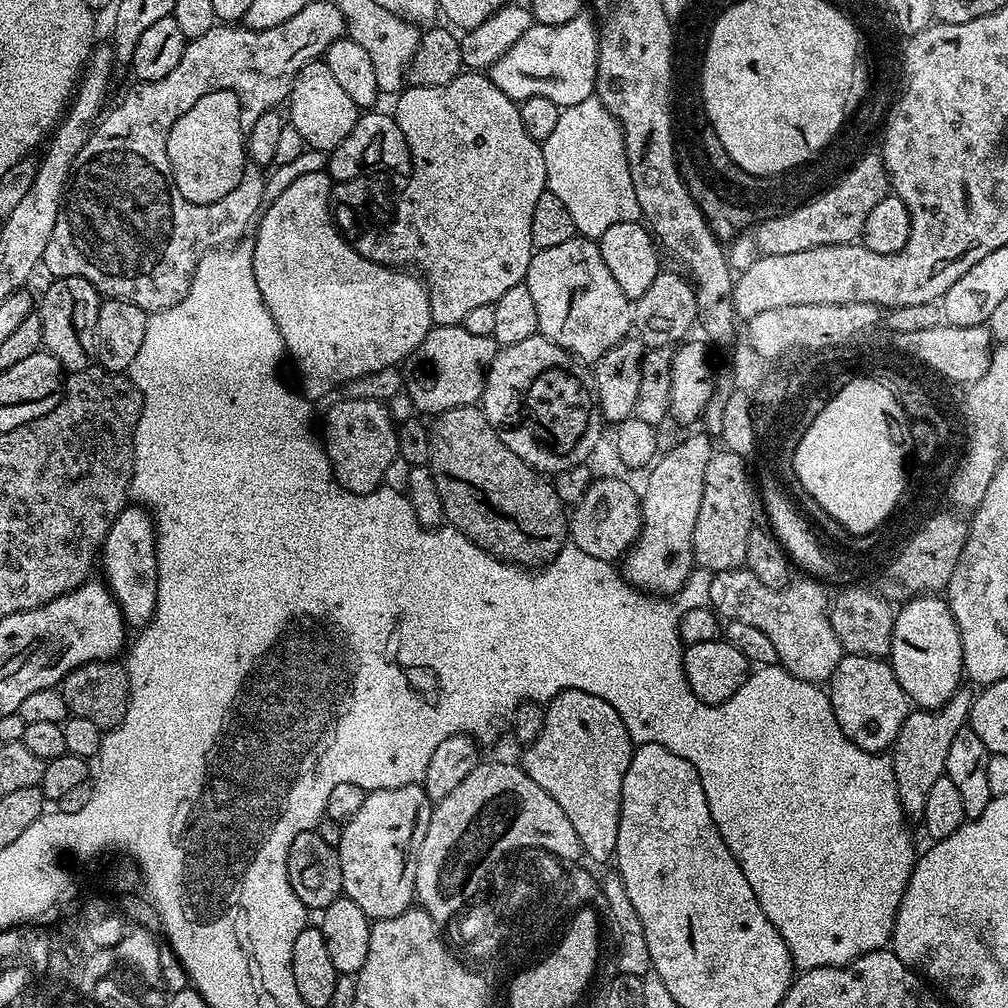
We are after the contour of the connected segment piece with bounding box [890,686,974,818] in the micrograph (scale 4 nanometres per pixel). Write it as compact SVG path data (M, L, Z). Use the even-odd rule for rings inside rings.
M961 686L940 708L909 711L902 730L898 730L890 759L905 817L923 817L926 798L934 782L938 782L938 778L944 775L946 750L950 750L950 742L954 742L954 734L958 734L958 730L969 723L974 699L974 692L971 690L973 691L971 687Z

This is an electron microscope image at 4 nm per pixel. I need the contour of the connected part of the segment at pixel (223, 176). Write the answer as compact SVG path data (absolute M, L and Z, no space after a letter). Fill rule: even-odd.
M211 91L196 100L167 136L168 166L176 189L187 201L213 204L240 184L247 167L240 100L233 91Z

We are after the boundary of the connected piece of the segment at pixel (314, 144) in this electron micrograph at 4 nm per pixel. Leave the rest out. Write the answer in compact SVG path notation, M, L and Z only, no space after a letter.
M323 59L312 60L298 74L292 83L292 90L286 101L287 119L302 134L305 145L309 149L330 154L354 130L354 122L358 115L356 103L343 92L340 83L334 79L334 73Z

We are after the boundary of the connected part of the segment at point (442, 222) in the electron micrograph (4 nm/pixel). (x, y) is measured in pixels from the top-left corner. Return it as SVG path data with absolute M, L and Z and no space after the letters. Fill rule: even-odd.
M480 70L461 71L460 75L442 86L405 87L394 101L396 101L394 115L398 126L402 126L402 134L406 134L406 146L412 155L410 175L407 177L408 185L405 186L404 193L399 193L398 196L400 224L396 224L396 236L392 236L392 240L396 240L396 256L404 252L408 260L416 260L415 271L422 277L428 290L433 325L460 324L466 318L466 314L470 314L470 310L477 306L495 304L498 298L502 298L502 294L506 294L506 290L510 290L510 286L524 283L524 276L528 272L534 251L530 222L534 218L534 206L538 206L538 198L542 198L548 186L544 150L537 140L526 134L526 126L522 126L519 103L502 94L502 90L498 90L498 86L494 86L491 78Z

